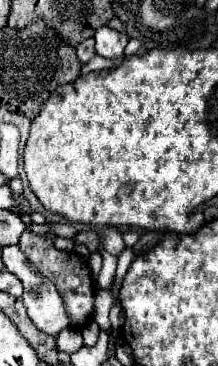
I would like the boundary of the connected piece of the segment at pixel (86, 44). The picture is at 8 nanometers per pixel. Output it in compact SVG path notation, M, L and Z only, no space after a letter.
M85 39L79 47L77 47L77 59L81 63L87 63L91 57L95 55L95 49L93 49L93 41L91 39Z

